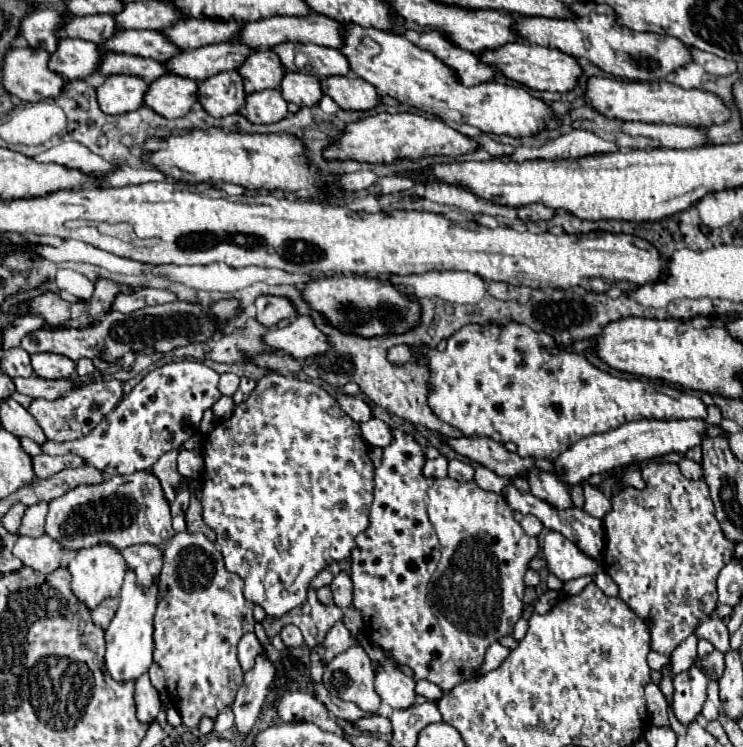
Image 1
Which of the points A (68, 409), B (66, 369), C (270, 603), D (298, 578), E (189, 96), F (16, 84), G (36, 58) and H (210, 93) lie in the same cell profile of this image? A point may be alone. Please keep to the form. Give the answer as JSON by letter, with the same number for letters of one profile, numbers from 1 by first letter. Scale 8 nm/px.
{"A":1,"B":2,"C":3,"D":3,"E":4,"F":5,"G":5,"H":6}

